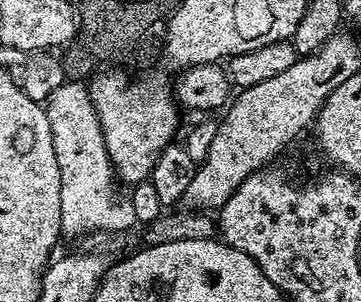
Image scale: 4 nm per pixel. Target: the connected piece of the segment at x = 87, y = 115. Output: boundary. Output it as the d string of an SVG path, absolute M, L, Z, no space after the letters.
M65 81L46 101L54 155L61 176L61 232L66 236L118 233L137 224L131 200L118 201L112 191L114 170L102 135L101 121L87 90L79 82Z

